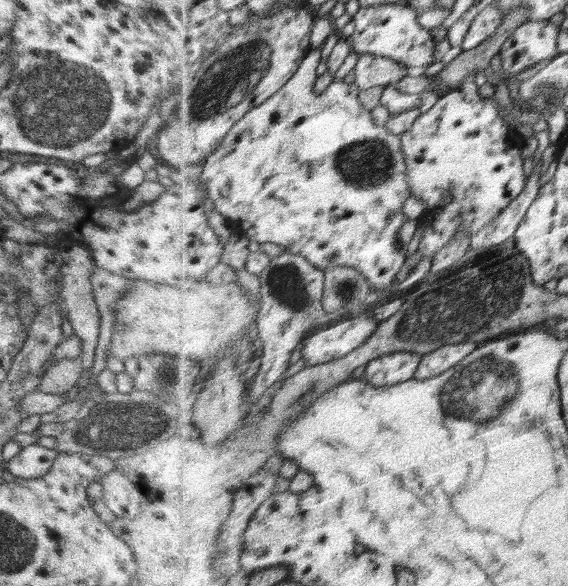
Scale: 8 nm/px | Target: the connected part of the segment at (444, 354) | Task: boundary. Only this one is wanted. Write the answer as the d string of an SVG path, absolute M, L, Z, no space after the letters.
M467 341L454 345L446 345L432 353L424 354L415 378L430 379L431 377L442 375L449 369L456 367L469 355L472 355L479 346L476 342Z

